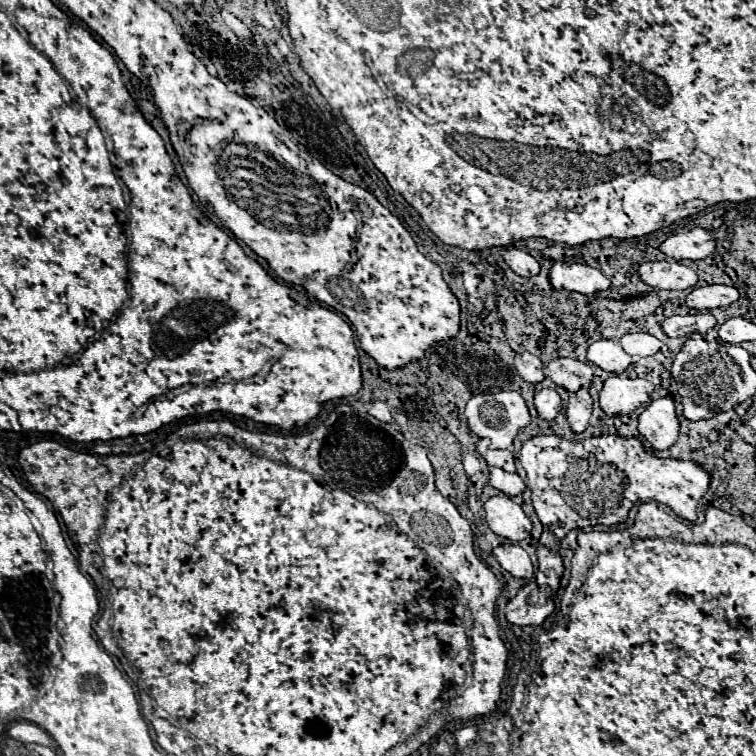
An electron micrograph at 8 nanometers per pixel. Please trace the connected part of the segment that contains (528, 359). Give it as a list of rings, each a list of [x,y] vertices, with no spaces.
[[[523,352],[523,354],[517,354],[515,356],[515,370],[519,372],[519,376],[525,380],[525,382],[541,382],[545,378],[545,368],[543,368],[543,362],[529,354],[529,352]]]

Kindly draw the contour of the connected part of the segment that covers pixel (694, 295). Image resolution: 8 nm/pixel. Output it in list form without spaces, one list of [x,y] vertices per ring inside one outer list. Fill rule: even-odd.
[[[709,284],[703,288],[693,288],[693,292],[685,298],[689,308],[695,310],[713,310],[733,304],[739,298],[739,292],[735,286],[727,284]]]

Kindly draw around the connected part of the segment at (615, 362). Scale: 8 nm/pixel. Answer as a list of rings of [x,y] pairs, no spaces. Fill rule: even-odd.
[[[597,340],[589,346],[587,360],[593,362],[595,366],[607,370],[607,372],[621,374],[621,372],[625,372],[625,368],[631,364],[633,358],[621,348],[619,342],[615,342],[615,340]]]

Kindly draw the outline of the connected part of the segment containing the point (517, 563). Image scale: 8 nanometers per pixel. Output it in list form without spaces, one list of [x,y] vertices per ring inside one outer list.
[[[505,542],[499,544],[497,548],[493,548],[493,556],[497,558],[497,562],[513,576],[517,578],[531,578],[533,576],[533,562],[529,558],[529,554],[513,542]]]

